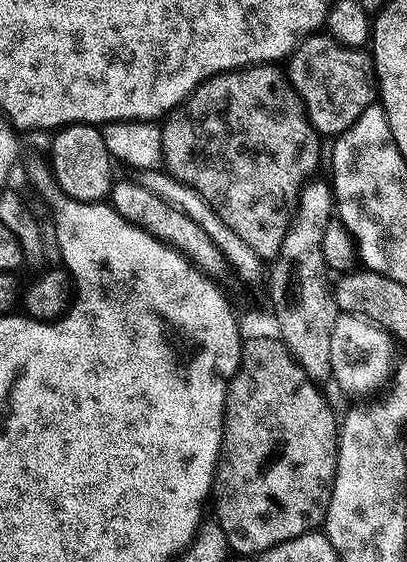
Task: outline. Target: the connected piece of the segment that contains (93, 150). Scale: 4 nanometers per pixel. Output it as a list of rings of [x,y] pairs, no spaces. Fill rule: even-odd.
[[[77,122],[74,126],[56,129],[53,137],[49,165],[63,193],[78,202],[104,201],[110,195],[113,185],[113,159],[109,148],[105,148],[102,129],[95,124]]]

